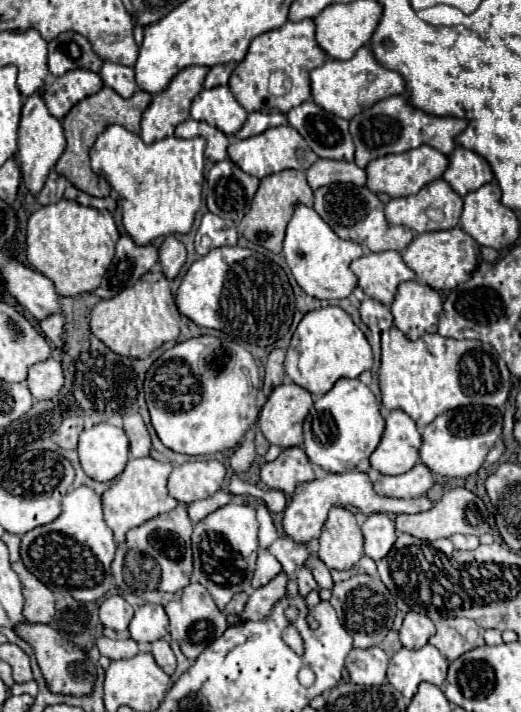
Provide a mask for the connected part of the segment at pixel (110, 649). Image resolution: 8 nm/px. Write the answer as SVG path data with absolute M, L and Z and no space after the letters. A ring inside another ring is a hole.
M99 637L97 639L97 649L101 655L109 659L127 659L139 653L139 645L133 639L109 639L109 637Z

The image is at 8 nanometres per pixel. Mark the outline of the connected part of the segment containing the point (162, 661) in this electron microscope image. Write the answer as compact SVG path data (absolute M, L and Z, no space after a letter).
M159 639L159 641L153 641L153 643L151 643L151 655L155 657L157 665L159 665L165 673L173 675L173 671L175 671L175 667L177 667L177 659L175 659L173 649L169 647L169 643L167 643L165 639Z

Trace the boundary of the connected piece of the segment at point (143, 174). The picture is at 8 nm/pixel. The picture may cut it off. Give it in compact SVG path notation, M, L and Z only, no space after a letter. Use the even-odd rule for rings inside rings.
M109 125L91 149L91 167L97 175L107 179L115 191L121 211L123 227L139 245L147 245L157 237L173 233L189 233L195 213L201 207L203 179L205 179L205 139L165 137L153 145L145 145L139 135L121 125Z

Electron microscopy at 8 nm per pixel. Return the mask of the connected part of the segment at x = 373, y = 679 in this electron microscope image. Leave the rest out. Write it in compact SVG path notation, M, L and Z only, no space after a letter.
M381 647L351 649L345 659L345 669L357 685L381 685L385 681L389 657Z

